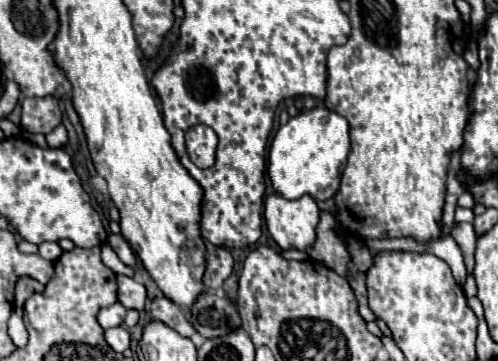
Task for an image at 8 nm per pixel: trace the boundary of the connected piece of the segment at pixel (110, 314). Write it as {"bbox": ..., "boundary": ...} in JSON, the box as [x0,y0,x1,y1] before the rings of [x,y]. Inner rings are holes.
{"bbox":[98,303,126,329],"boundary":[[[116,303],[116,305],[110,305],[110,307],[102,309],[102,313],[98,313],[98,323],[104,329],[110,329],[110,327],[122,325],[124,317],[126,317],[126,309],[120,303]]]}

